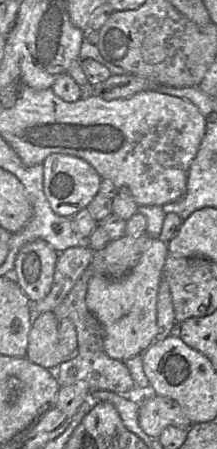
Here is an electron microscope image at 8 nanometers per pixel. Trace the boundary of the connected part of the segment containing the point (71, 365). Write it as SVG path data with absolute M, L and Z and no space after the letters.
M105 351L76 353L72 359L48 370L56 377L60 386L85 381L89 385L91 391L111 391L117 394L136 396L138 400L144 399L144 397L141 396L157 395L151 385L146 389L136 389L135 381L129 369L126 367L125 362L110 358Z

